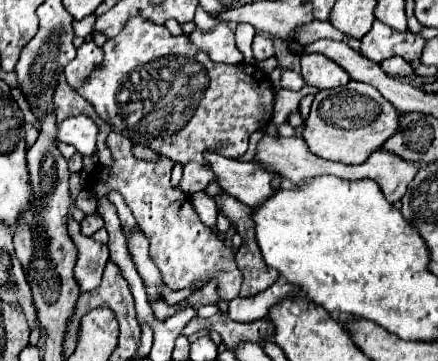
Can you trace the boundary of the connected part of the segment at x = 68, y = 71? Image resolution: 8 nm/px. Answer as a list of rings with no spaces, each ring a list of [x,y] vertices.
[[[85,40],[79,48],[77,48],[77,56],[71,64],[67,64],[67,68],[63,70],[67,84],[77,90],[79,86],[83,86],[87,82],[87,76],[91,76],[91,72],[103,62],[103,50],[99,46],[95,46],[93,40]]]

